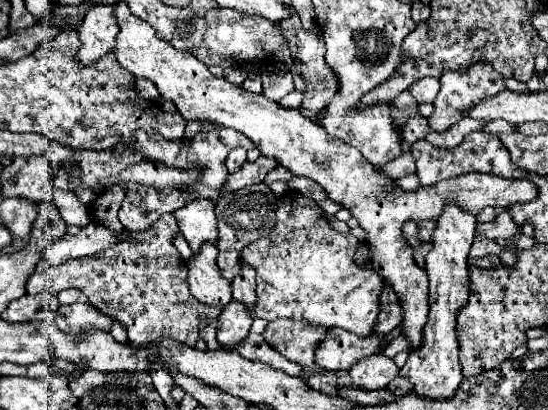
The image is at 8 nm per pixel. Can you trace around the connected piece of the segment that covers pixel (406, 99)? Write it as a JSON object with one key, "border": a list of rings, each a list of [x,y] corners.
{"border":[[[409,91],[401,93],[401,95],[397,97],[397,101],[393,101],[393,105],[391,105],[391,113],[393,113],[393,125],[397,127],[399,137],[401,137],[401,135],[403,135],[403,133],[401,133],[401,127],[403,127],[409,119],[419,117],[419,109],[417,109],[417,103],[415,103],[413,95],[411,95]]]}

